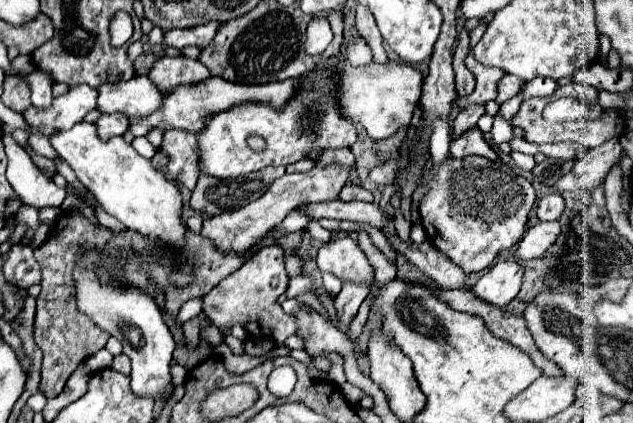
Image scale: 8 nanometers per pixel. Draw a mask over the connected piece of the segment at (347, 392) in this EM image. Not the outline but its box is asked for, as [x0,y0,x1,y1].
[339,382,363,404]

